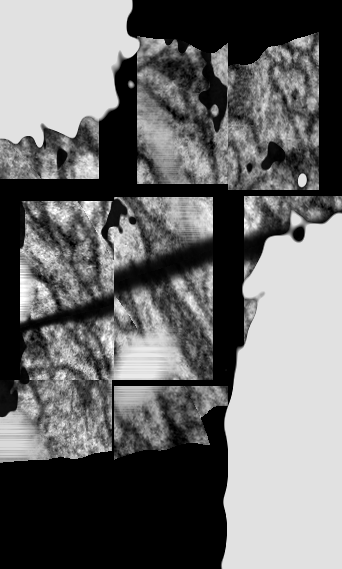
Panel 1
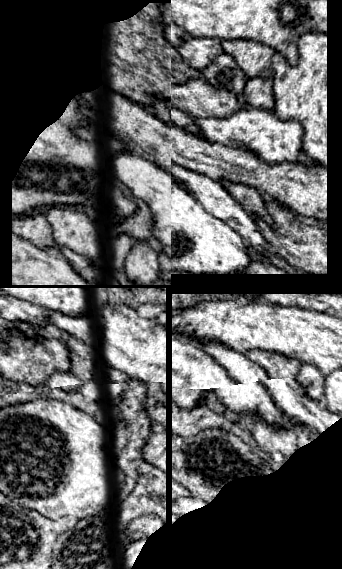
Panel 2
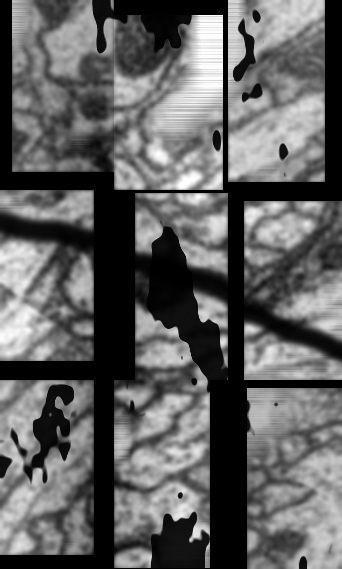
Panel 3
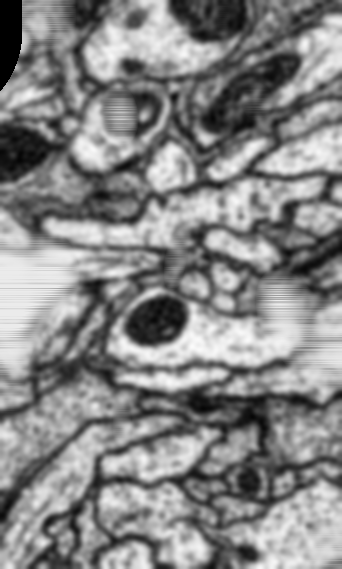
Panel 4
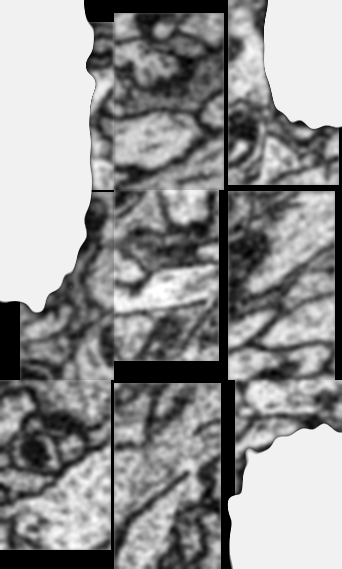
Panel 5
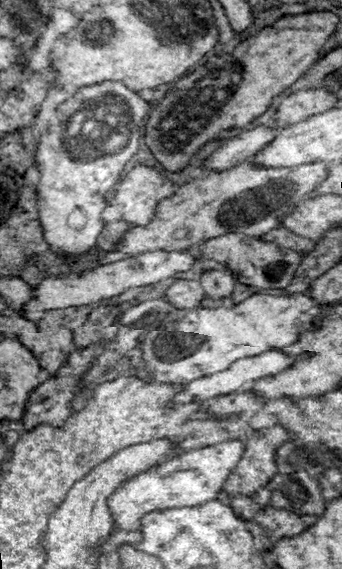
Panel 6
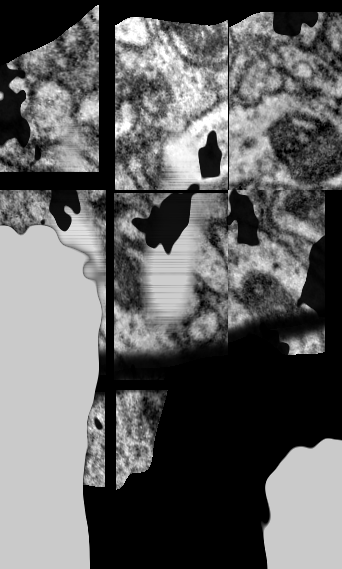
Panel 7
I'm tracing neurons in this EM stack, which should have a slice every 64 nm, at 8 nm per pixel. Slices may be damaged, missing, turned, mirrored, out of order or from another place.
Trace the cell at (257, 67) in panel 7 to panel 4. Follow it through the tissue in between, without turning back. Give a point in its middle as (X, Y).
(54, 109)

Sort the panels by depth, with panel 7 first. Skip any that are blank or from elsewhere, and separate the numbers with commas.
7, 6, 5, 4, 3, 2, 1

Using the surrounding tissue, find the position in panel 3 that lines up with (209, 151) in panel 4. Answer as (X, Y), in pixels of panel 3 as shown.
(162, 177)

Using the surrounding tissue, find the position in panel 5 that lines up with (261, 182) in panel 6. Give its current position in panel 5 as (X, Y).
(278, 358)

